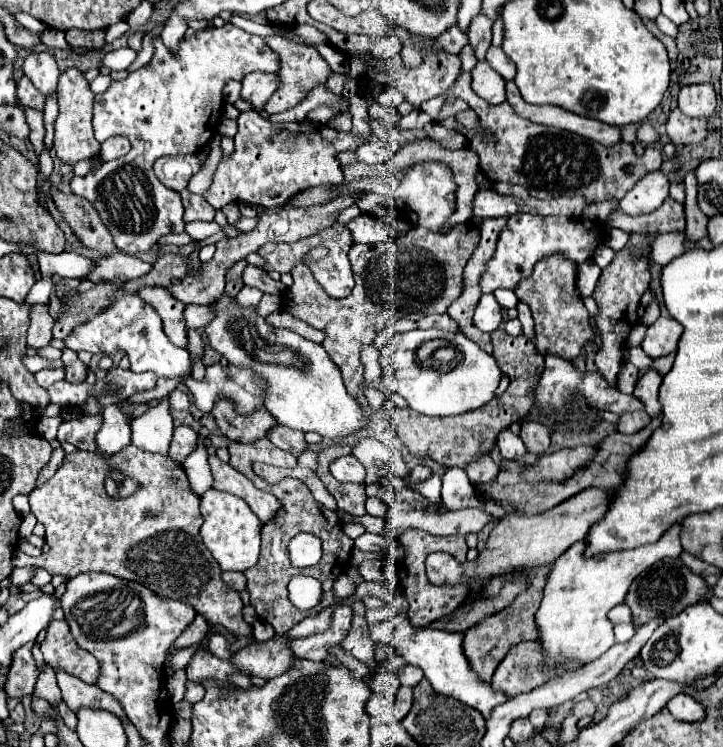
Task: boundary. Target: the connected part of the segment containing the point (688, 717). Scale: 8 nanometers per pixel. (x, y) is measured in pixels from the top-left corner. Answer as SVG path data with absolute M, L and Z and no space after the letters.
M677 694L675 698L671 698L671 702L667 702L667 710L675 720L681 722L697 722L699 718L703 718L703 706L689 694Z

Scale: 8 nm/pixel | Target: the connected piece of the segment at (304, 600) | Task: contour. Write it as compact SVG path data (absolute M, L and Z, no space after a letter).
M293 576L289 582L289 598L297 608L313 608L321 600L321 582L311 576Z

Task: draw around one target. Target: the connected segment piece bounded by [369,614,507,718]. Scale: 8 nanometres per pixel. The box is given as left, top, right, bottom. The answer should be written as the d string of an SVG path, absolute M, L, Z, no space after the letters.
M397 614L391 618L391 622L377 622L369 626L369 638L373 642L383 642L395 648L395 652L413 666L419 666L425 672L425 678L431 682L433 690L445 696L453 696L459 702L473 706L479 710L485 718L491 714L491 710L497 704L503 704L507 698L503 694L495 692L489 688L489 684L481 682L477 674L469 668L469 662L463 654L463 636L459 632L445 632L445 630L435 630L435 628L419 628L409 622L405 614Z

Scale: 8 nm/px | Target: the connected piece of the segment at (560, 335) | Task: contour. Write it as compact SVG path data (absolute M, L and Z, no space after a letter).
M551 254L539 260L529 278L519 282L513 290L525 302L535 320L535 350L539 354L557 354L565 360L575 360L579 352L593 342L595 332L589 324L589 312L577 290L577 264L561 254Z

